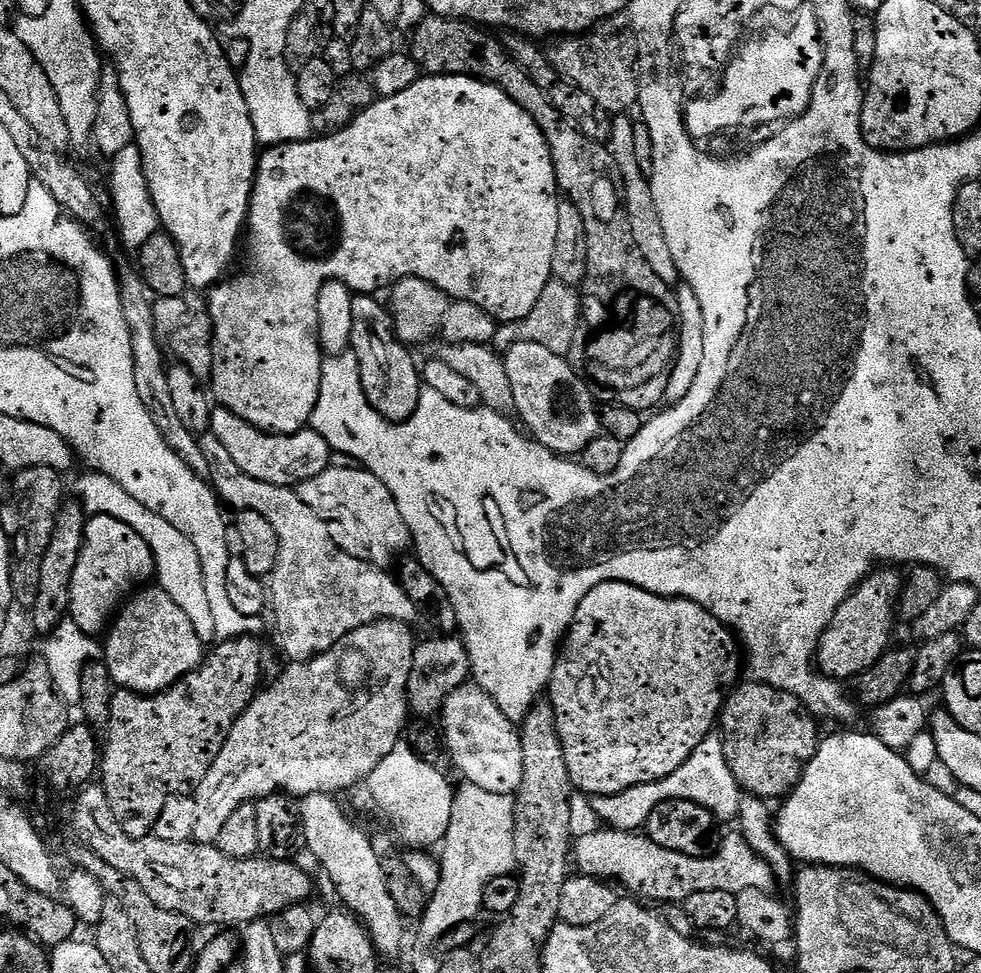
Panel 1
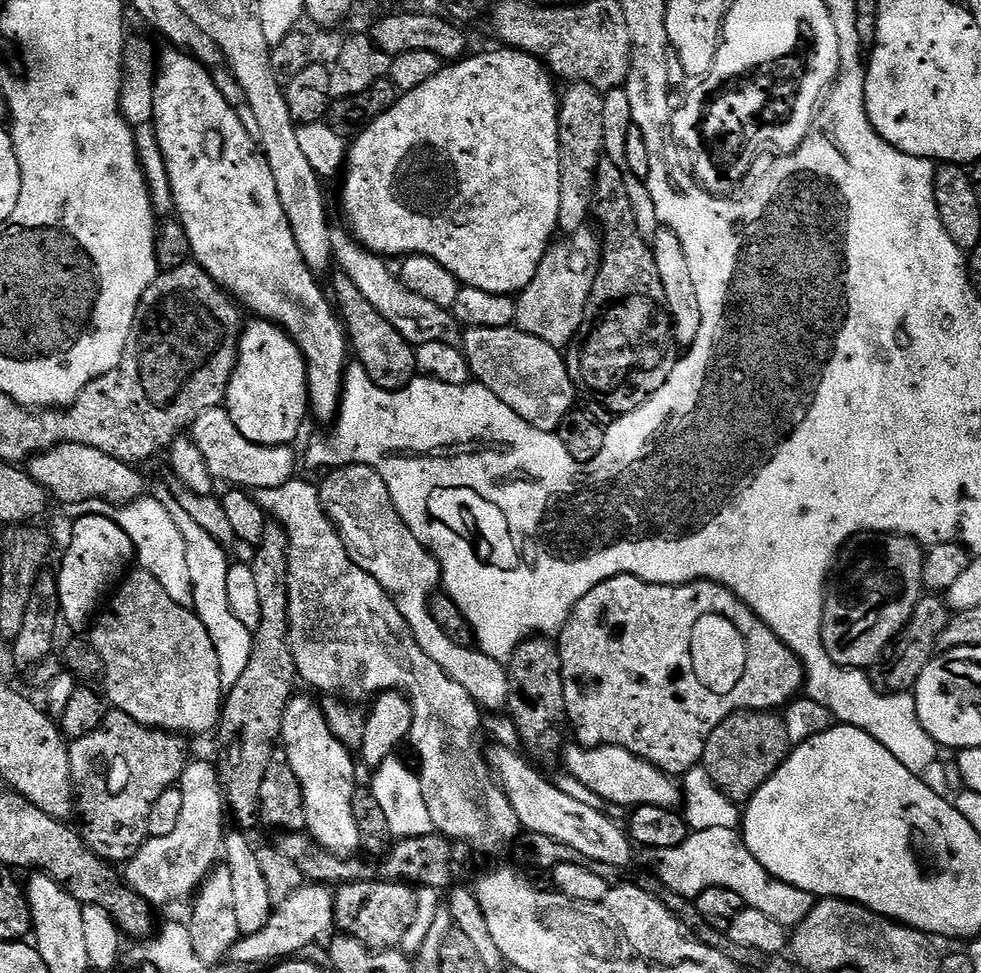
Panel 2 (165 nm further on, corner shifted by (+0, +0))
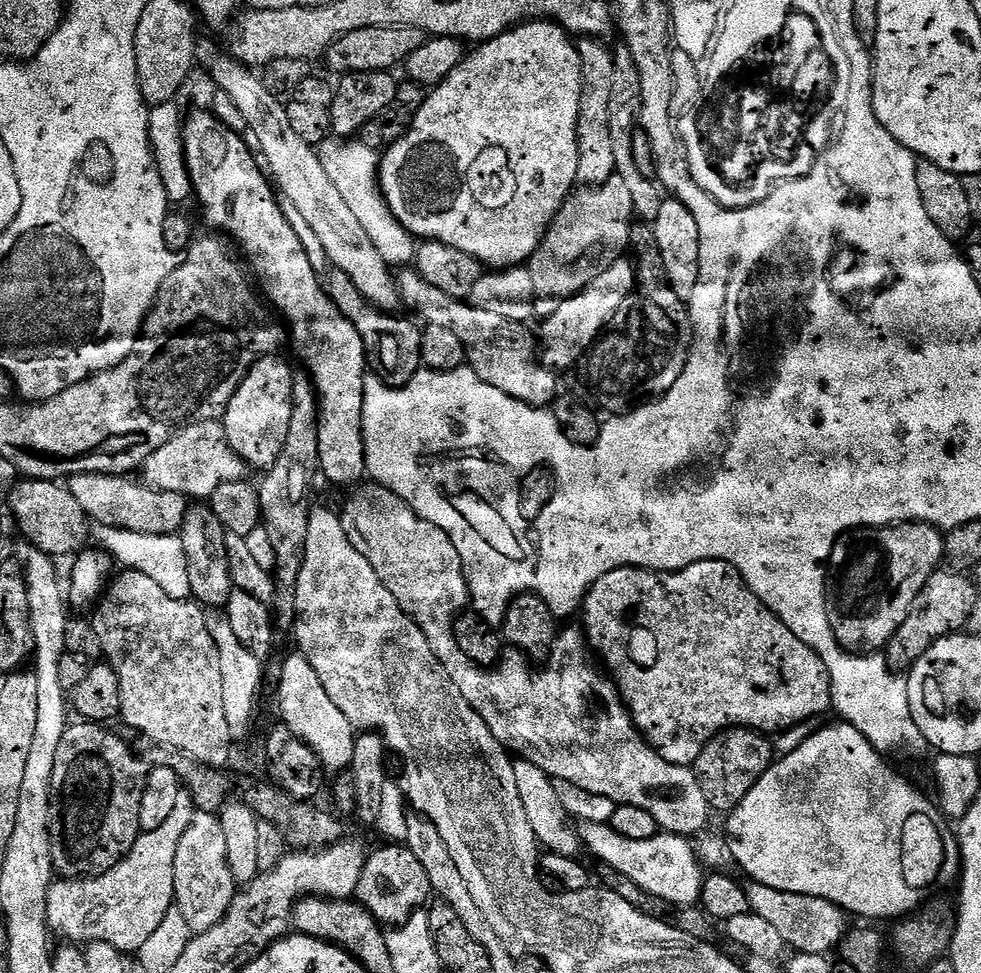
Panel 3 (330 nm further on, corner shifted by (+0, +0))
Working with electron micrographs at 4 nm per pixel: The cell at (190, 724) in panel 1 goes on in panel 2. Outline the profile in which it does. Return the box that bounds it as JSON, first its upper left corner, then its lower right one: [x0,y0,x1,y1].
[68,710,190,862]

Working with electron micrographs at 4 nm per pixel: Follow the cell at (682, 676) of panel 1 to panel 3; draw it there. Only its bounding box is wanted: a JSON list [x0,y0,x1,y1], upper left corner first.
[582,560,832,765]

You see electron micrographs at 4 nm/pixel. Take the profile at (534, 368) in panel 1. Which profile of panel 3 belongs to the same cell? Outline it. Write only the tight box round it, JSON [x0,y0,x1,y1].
[398,271,558,406]

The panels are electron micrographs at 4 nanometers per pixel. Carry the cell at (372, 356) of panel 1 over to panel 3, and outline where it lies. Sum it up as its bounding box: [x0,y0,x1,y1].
[330,270,421,386]

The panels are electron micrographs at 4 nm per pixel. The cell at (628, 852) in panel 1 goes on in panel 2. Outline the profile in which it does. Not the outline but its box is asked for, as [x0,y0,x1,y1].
[654,829,814,930]

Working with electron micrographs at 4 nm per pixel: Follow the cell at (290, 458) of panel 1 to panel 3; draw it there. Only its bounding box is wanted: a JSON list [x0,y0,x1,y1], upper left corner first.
[142,419,249,498]

